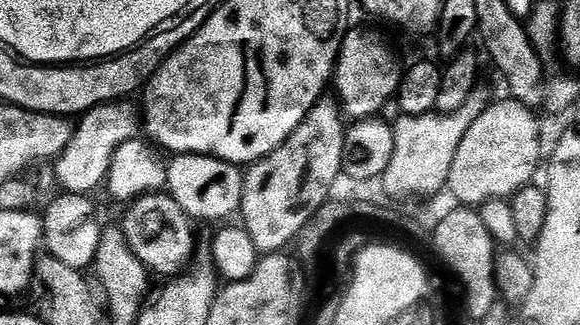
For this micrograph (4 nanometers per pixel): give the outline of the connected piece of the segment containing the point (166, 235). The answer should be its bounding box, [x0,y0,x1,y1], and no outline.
[123,193,195,277]

